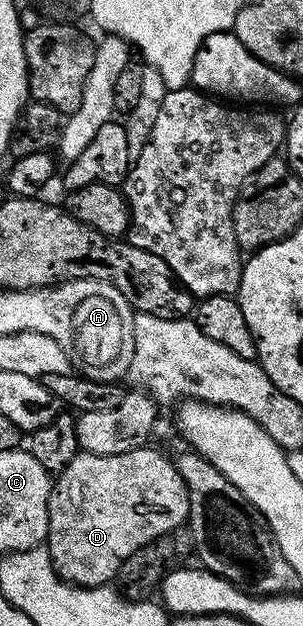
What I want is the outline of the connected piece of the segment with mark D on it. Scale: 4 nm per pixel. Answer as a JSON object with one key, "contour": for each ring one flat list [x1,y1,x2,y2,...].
{"contour":[[142,447,135,451,127,451,123,455,95,455,94,453,78,452,71,463,62,473,56,474,49,491,49,535,47,548,51,555,51,563,55,567,58,577,68,581,70,585,84,585,86,589,94,589,96,585,109,585,116,578,118,571,130,555,135,555,139,547,159,539,159,535,167,535,167,531,182,528,189,520,189,492,183,483,183,475,179,475,176,464,169,461,154,447]]}

